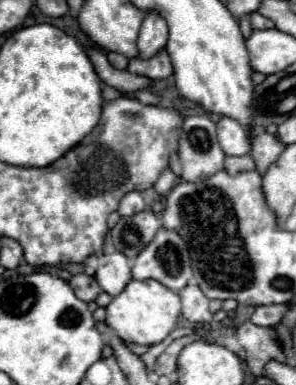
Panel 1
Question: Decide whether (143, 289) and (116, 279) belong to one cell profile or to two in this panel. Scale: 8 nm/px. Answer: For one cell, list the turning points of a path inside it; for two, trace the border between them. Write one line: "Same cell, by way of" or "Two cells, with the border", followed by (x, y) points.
Two cells, with the border (113, 297), (118, 296), (127, 287), (127, 284), (132, 279)

